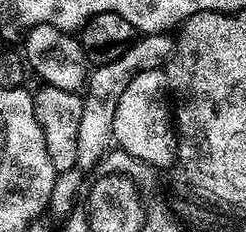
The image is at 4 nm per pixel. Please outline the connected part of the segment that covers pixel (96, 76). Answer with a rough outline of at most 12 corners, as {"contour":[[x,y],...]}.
{"contour":[[170,32],[145,33],[88,72],[78,167],[56,176],[49,206],[66,215],[112,148],[113,115],[138,73],[175,54]]}

